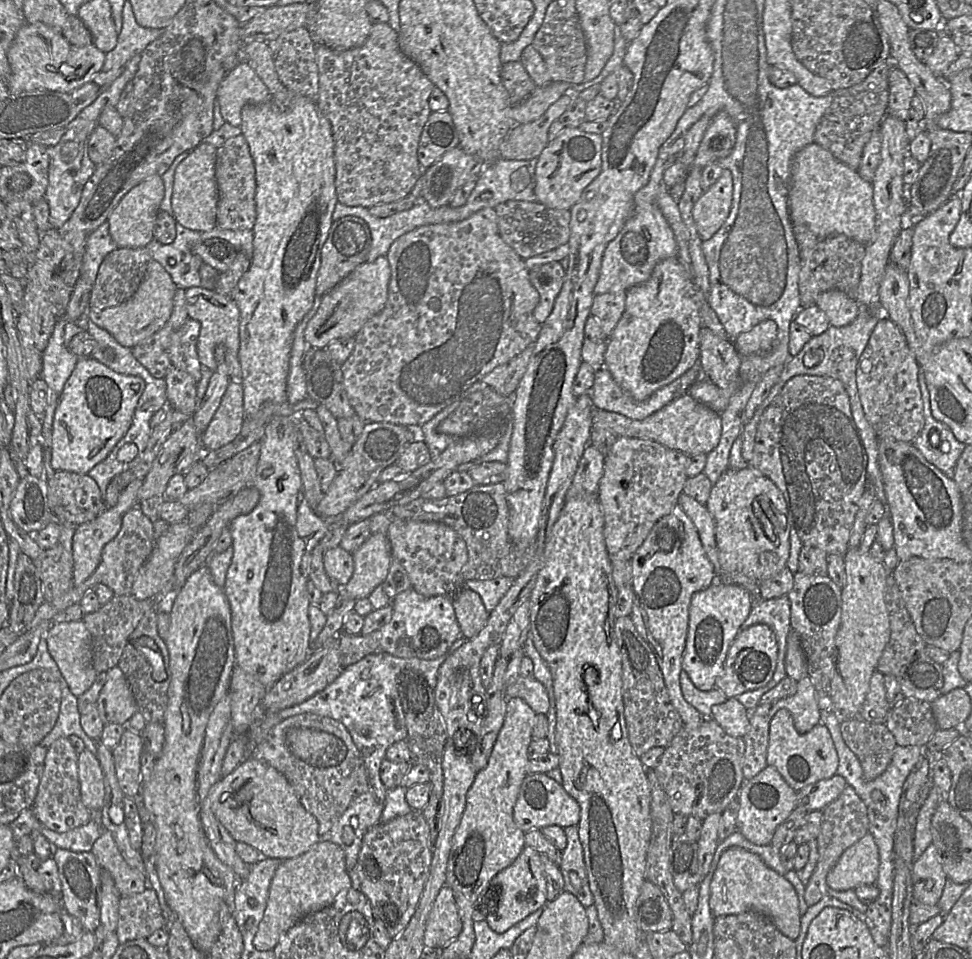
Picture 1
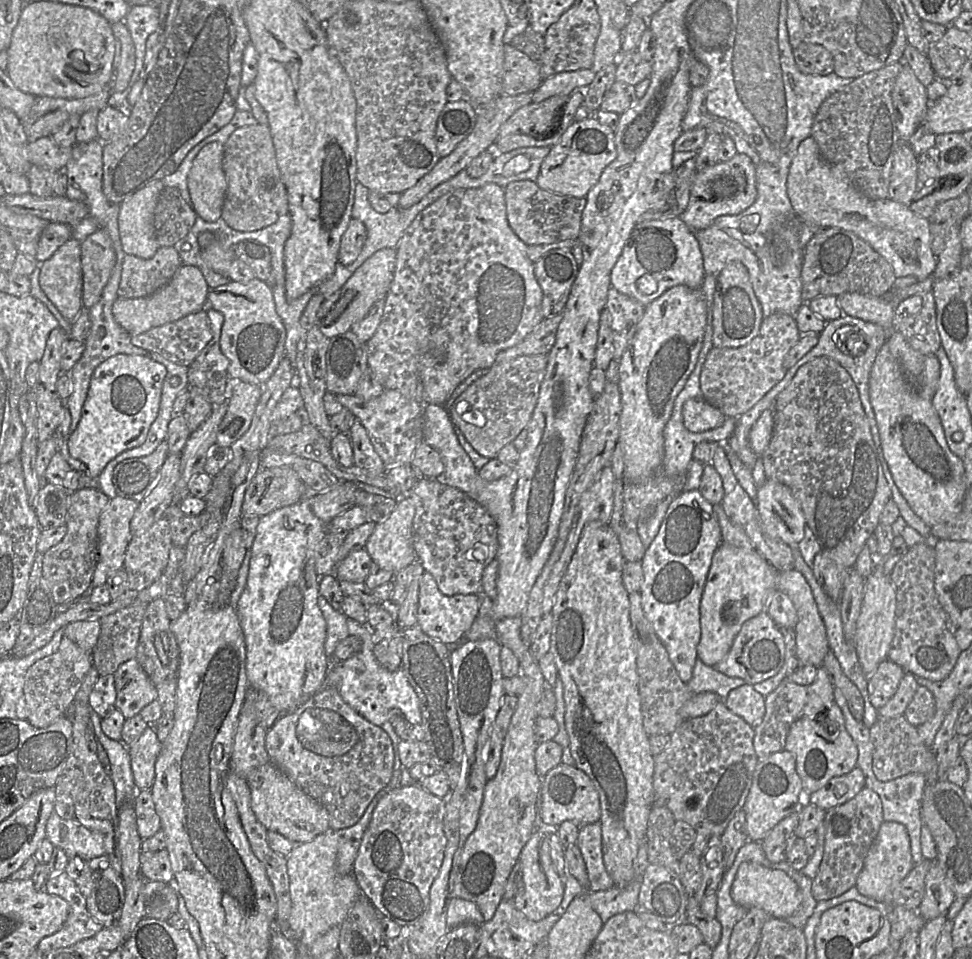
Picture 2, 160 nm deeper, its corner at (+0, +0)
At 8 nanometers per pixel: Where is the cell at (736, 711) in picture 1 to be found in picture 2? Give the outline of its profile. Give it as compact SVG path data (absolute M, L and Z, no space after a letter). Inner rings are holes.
M744 684L729 692L724 701L725 706L734 714L744 719L753 728L763 720L765 714L765 696L754 689L751 684Z

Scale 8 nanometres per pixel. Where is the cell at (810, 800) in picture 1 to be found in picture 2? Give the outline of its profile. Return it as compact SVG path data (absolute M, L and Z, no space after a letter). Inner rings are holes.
M859 768L832 778L821 789L804 796L804 802L829 810L853 799L866 786L864 773Z

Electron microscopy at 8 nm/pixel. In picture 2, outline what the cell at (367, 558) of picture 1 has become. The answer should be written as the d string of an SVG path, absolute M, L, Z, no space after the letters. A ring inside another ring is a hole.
M401 497L391 514L376 525L364 547L375 567L396 574L416 561L412 545L415 512L413 499Z

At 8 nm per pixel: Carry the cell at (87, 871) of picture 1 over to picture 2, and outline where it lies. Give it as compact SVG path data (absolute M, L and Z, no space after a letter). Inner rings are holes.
M104 854L88 860L91 870L90 887L79 888L86 899L86 906L91 916L104 927L116 924L125 903L126 887L119 871L113 868L110 856Z

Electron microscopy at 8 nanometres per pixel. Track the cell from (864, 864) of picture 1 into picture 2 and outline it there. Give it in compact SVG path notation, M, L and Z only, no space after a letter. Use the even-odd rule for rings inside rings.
M884 822L871 845L855 888L865 896L885 903L892 903L892 893L898 884L914 868L909 834L904 825L897 822Z

